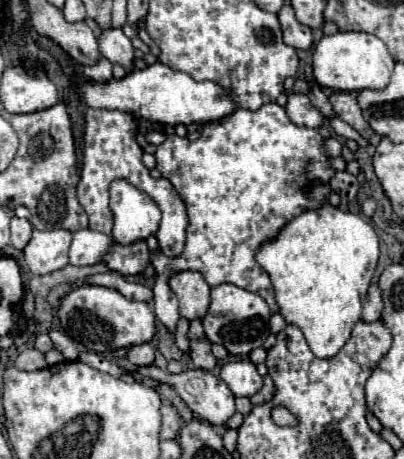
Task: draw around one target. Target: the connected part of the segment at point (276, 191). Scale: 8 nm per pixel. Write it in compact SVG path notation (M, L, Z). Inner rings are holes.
M271 102L255 112L237 110L223 122L205 124L199 140L179 138L175 134L167 136L167 140L157 148L155 158L157 158L157 170L163 174L163 178L167 178L175 186L177 194L181 196L187 208L187 218L189 218L185 248L179 256L165 258L161 252L157 252L157 246L149 242L149 246L153 248L151 260L157 270L157 282L153 286L155 294L153 302L157 318L169 330L175 330L179 320L179 308L177 308L177 298L169 288L169 280L173 274L183 270L203 270L203 278L209 286L219 286L229 282L243 290L257 292L263 300L267 300L269 308L277 312L271 280L267 272L257 264L255 254L261 248L261 244L277 238L279 230L289 220L295 218L295 210L299 216L305 210L313 210L327 204L327 198L331 194L329 180L335 176L335 168L331 168L331 156L325 154L325 142L319 130L295 126L287 118L285 108Z

